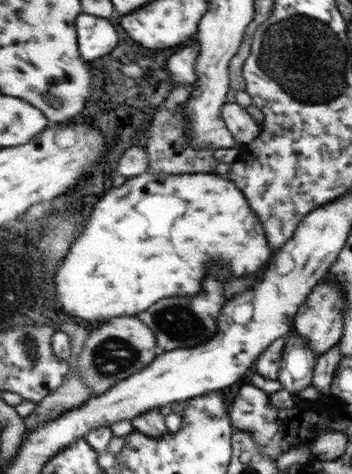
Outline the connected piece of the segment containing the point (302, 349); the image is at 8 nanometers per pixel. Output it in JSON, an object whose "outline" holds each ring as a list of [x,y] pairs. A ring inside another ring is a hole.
{"outline":[[[289,338],[286,341],[278,381],[285,390],[299,396],[299,393],[312,383],[317,357],[298,340]]]}

